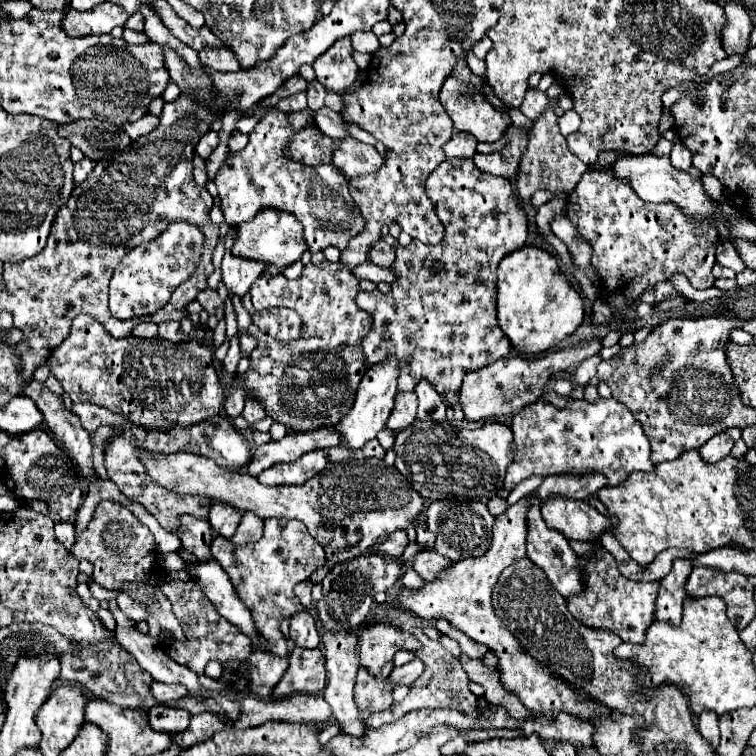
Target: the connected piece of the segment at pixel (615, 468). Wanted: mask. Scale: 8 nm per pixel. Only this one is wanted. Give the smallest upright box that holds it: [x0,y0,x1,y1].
[505,397,653,489]

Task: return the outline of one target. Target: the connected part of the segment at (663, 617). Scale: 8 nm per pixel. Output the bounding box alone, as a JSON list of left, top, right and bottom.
[655,559,693,623]

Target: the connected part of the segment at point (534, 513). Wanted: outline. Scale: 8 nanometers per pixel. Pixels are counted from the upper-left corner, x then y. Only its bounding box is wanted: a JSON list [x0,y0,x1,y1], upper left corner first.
[525,493,583,597]

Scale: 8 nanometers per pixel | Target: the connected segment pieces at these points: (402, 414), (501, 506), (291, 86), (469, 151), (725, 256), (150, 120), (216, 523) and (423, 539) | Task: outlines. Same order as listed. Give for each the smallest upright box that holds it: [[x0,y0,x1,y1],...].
[[387,393,417,431],[489,497,509,517],[281,77,307,97],[443,133,477,159],[715,239,745,273],[123,113,159,141],[207,503,241,539],[417,525,435,549]]

